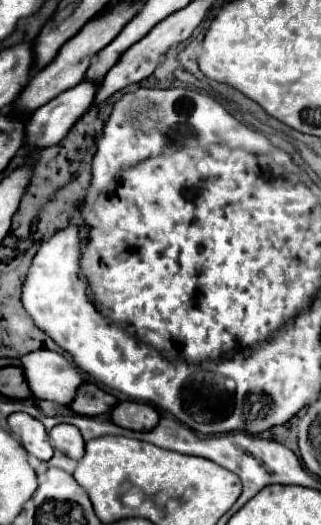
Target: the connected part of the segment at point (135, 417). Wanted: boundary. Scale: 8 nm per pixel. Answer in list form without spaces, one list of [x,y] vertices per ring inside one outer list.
[[[133,401],[119,403],[111,411],[111,417],[117,425],[131,429],[131,431],[153,431],[153,427],[157,427],[161,419],[159,411],[153,405],[133,403]]]

